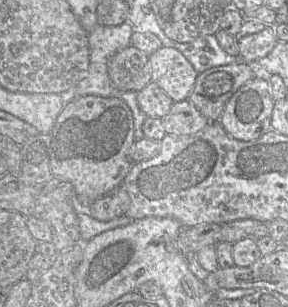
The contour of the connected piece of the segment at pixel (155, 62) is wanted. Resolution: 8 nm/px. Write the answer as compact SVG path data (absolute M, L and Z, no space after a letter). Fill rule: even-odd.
M162 46L149 55L152 81L174 102L187 100L198 73L177 49Z

